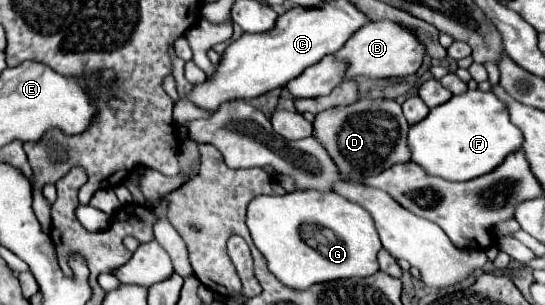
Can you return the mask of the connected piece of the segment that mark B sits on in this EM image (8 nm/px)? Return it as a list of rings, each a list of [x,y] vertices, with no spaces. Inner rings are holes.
[[[379,20],[379,22],[369,22],[363,28],[359,28],[345,42],[345,46],[339,52],[335,52],[335,58],[345,62],[347,66],[343,74],[345,80],[353,80],[357,76],[383,80],[383,78],[405,78],[405,76],[415,74],[421,66],[423,54],[425,54],[425,48],[411,30],[391,20]]]

